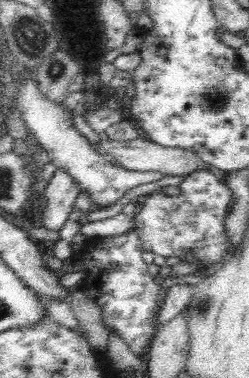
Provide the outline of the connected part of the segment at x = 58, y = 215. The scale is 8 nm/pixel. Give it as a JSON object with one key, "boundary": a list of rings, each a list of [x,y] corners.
{"boundary":[[[57,167],[51,178],[42,183],[41,193],[45,207],[38,225],[44,226],[47,230],[58,231],[65,224],[73,208],[75,198],[80,193],[79,187],[70,174]]]}

